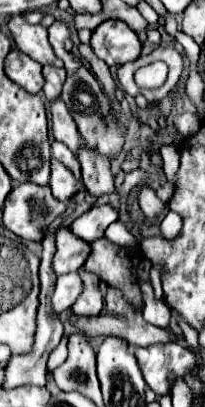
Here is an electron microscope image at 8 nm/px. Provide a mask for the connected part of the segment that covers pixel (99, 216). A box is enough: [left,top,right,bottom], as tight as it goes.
[71,204,117,242]

